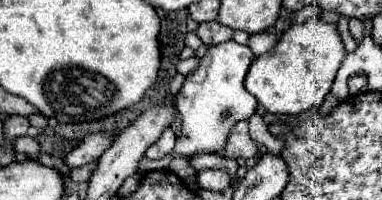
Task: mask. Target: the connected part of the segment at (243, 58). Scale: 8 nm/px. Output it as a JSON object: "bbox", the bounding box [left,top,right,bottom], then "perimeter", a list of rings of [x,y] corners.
{"bbox":[139,40,258,175],"perimeter":[[[234,40],[210,46],[210,50],[202,56],[200,66],[186,76],[178,96],[176,108],[182,118],[180,134],[176,136],[176,146],[170,154],[160,160],[148,160],[146,156],[140,160],[139,168],[142,175],[146,172],[168,169],[176,156],[194,156],[194,154],[218,154],[226,150],[228,134],[232,126],[240,120],[248,120],[258,106],[258,100],[244,90],[244,76],[250,68],[252,52],[248,46],[238,44]]]}

